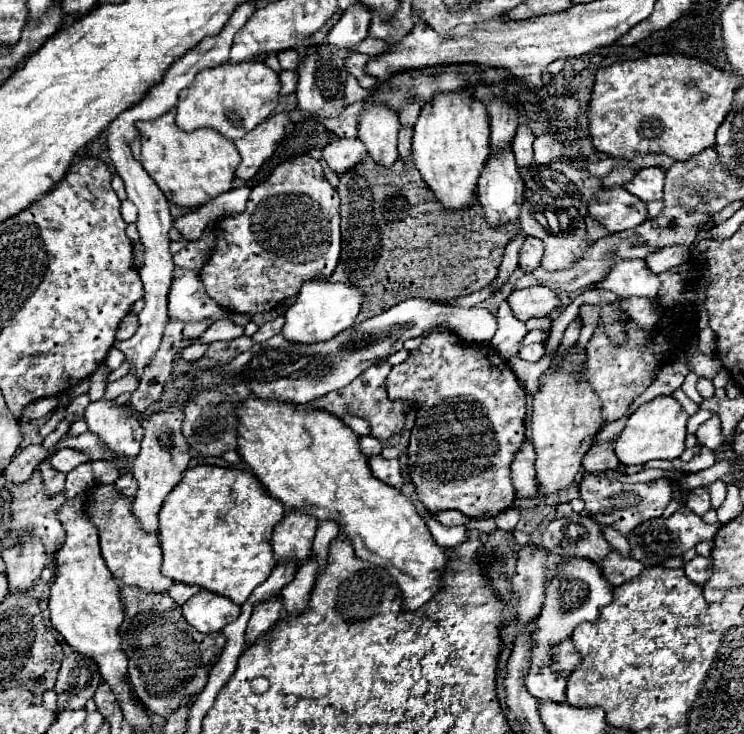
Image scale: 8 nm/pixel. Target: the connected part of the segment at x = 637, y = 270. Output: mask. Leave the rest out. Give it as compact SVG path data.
M628 259L618 261L606 279L602 279L598 289L606 289L616 293L618 297L644 297L650 303L658 305L658 293L660 293L660 279L656 273L652 273L644 259Z

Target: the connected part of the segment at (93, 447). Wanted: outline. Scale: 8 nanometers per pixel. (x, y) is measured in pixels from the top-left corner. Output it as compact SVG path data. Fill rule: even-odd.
M90 431L82 433L78 437L64 437L64 439L60 439L56 449L60 449L60 447L72 447L72 449L86 451L90 455L90 459L94 459L94 461L104 457L104 449L100 449L100 441L96 441L96 435L90 433Z

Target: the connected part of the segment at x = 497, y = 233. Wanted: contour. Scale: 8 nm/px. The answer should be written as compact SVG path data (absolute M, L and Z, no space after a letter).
M366 157L366 161L356 165L356 169L350 169L340 177L338 193L342 199L342 251L336 271L328 277L328 281L356 285L364 293L364 303L356 323L412 297L450 301L478 291L498 275L504 247L508 239L520 231L518 221L508 225L508 229L488 229L478 201L466 211L440 209L432 193L424 187L418 169L412 165L412 157L406 163L398 159L392 169L380 169L380 165Z

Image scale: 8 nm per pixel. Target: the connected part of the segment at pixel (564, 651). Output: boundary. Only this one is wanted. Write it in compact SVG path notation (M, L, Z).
M572 639L564 641L562 645L558 645L556 649L552 649L552 669L564 677L570 677L574 673L574 669L580 665L580 657L576 657L576 647L572 645Z

